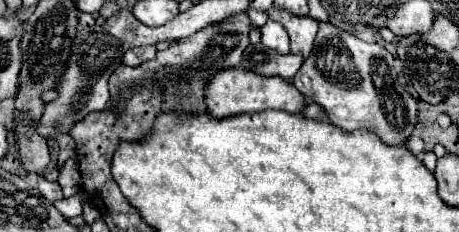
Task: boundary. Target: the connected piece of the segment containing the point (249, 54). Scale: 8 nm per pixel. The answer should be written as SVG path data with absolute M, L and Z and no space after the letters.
M263 44L247 46L241 60L241 68L249 72L255 72L259 76L279 76L283 80L291 80L301 64L301 54L279 54L275 50L267 50Z

